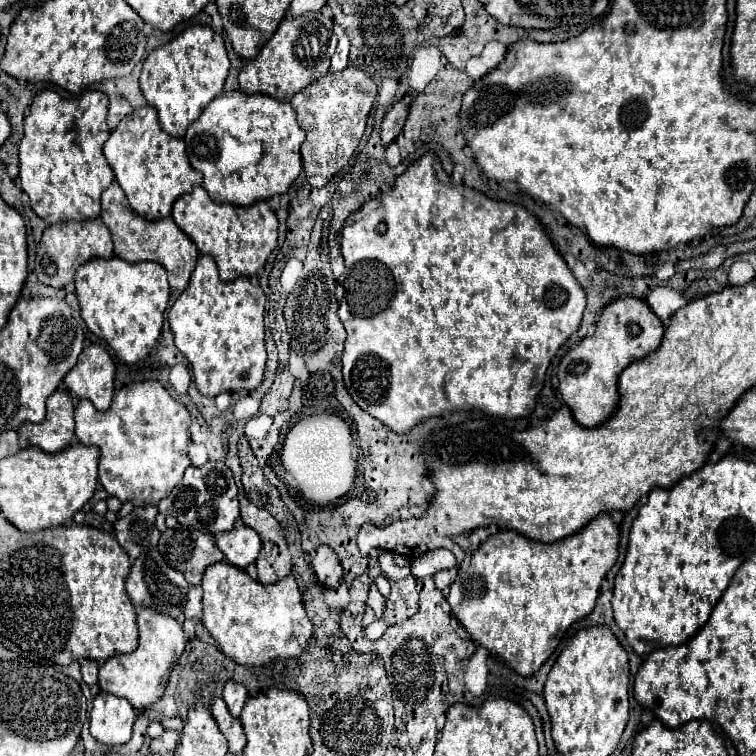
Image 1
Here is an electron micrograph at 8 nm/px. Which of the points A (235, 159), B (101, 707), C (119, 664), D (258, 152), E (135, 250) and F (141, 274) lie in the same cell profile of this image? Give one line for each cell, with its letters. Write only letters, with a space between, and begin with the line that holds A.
A D
B
C
E
F

